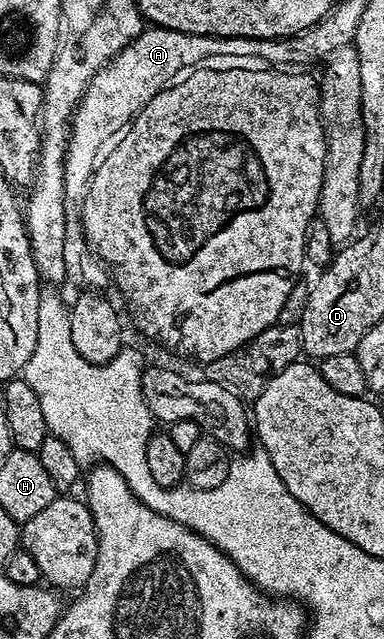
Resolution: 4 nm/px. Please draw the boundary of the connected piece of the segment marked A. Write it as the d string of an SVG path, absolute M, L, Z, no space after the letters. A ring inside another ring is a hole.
M163 26L143 29L142 34L124 47L104 69L96 71L74 112L64 160L64 268L69 285L94 288L97 287L94 286L97 282L102 282L105 278L107 281L108 278L107 267L97 254L91 252L90 244L86 241L80 213L90 175L94 173L95 165L103 153L102 145L121 135L134 121L134 115L148 104L148 100L165 90L183 71L201 67L205 58L214 56L234 58L230 60L258 58L274 66L306 66L324 60L321 54L298 54L298 50L294 50L294 37L216 38L211 34L185 34L165 30Z

